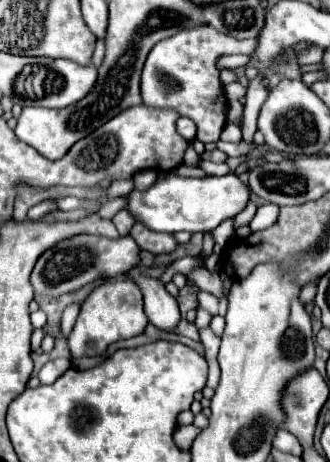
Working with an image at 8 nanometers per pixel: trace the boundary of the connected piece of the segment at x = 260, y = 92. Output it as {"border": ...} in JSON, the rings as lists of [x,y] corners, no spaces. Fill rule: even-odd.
{"border":[[[258,74],[250,86],[248,86],[248,94],[246,94],[246,104],[244,104],[244,122],[242,122],[242,134],[244,134],[244,142],[252,144],[254,142],[254,132],[256,132],[256,122],[258,122],[258,110],[262,108],[262,102],[266,100],[268,90],[264,90],[262,86],[262,74]]]}

